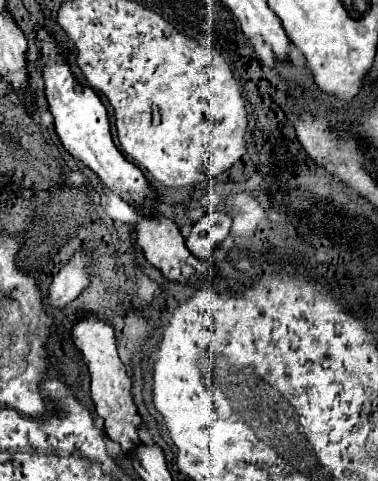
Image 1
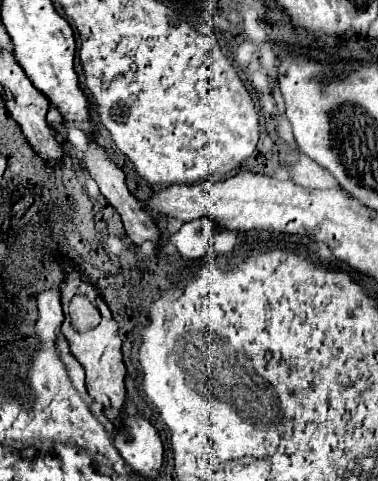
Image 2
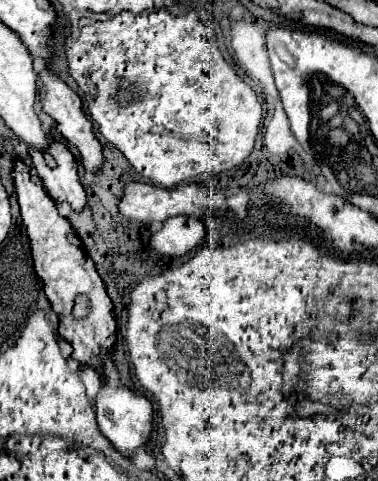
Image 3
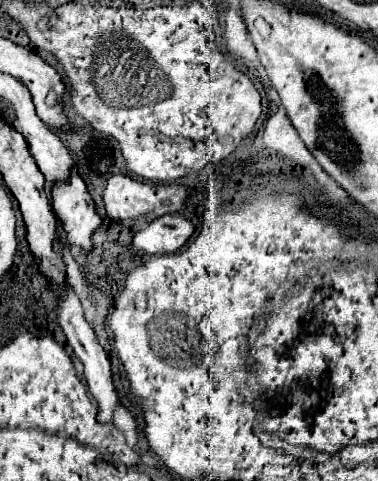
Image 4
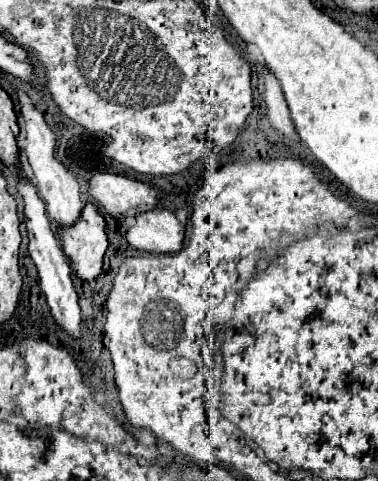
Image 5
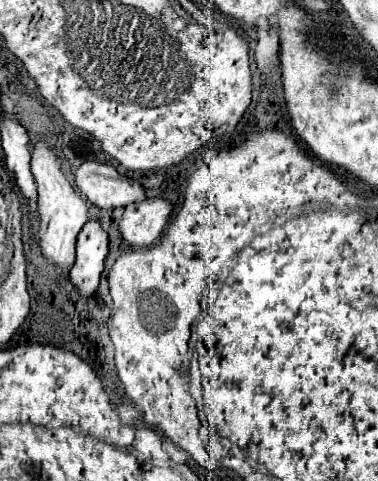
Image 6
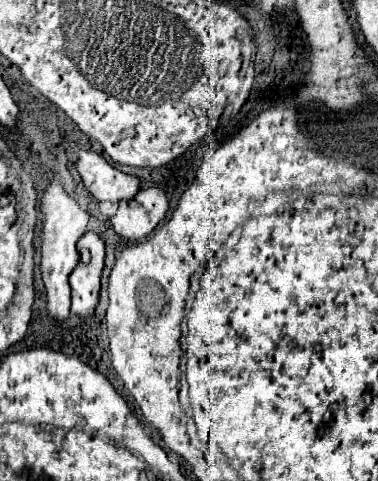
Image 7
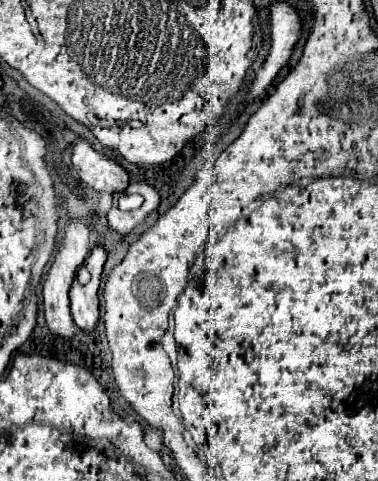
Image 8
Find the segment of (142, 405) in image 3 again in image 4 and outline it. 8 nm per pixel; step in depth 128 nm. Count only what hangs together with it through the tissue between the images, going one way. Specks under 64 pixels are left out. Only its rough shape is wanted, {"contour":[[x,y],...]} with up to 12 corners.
{"contour":[[66,286],[58,320],[84,362],[98,422],[110,424],[120,396],[110,360],[86,322],[82,304]]}

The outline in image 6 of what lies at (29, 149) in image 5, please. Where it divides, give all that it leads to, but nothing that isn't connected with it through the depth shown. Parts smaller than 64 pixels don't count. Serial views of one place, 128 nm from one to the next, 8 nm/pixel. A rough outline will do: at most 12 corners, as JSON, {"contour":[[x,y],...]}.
{"contour":[[46,140],[32,144],[40,250],[60,272],[88,220]]}

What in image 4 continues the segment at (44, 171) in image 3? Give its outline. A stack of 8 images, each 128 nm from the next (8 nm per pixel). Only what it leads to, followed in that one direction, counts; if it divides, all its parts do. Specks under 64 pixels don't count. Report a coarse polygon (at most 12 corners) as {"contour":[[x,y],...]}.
{"contour":[[76,166],[52,188],[68,240],[90,250],[102,220]]}

